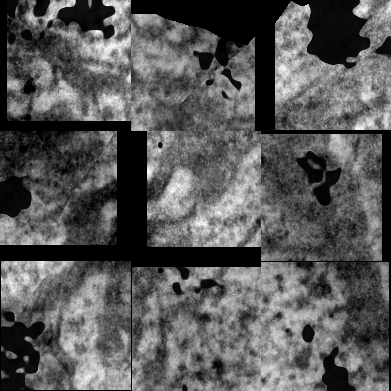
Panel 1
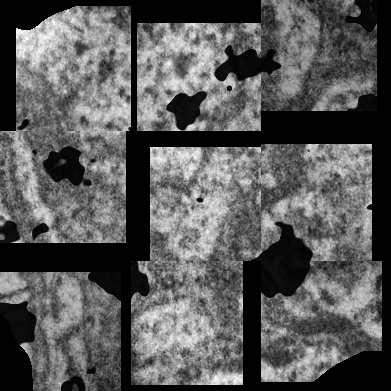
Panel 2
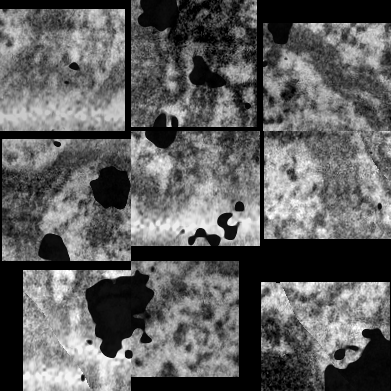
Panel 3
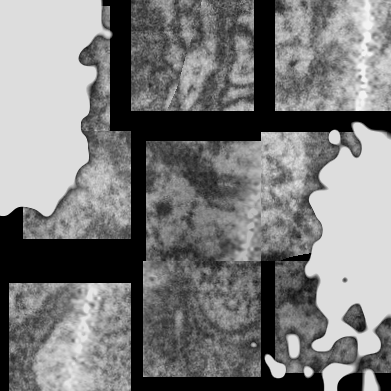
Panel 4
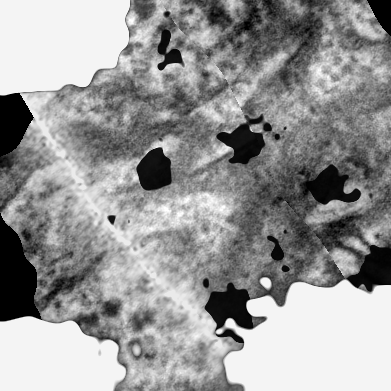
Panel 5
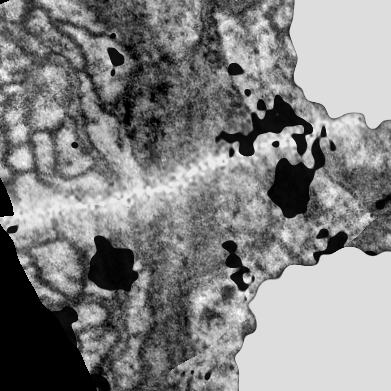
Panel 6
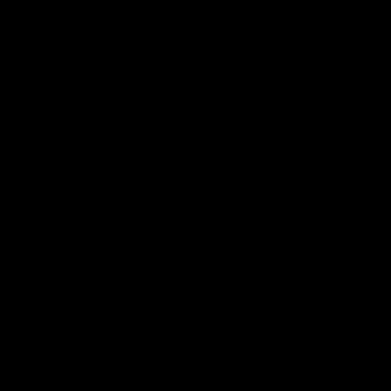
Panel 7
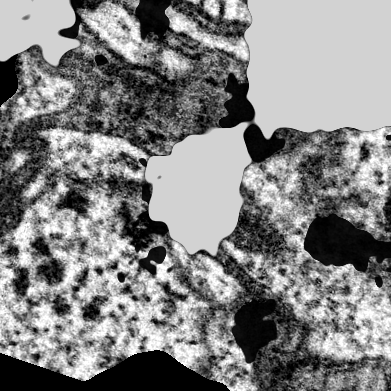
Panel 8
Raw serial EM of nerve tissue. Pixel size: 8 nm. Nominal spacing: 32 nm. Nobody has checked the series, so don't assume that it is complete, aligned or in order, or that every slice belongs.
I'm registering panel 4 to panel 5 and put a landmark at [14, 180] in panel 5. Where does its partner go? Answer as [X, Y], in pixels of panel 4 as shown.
[25, 387]

